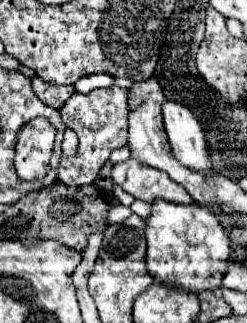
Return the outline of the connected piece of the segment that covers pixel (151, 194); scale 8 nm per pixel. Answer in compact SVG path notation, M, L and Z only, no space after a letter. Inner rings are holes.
M127 158L125 162L115 164L111 174L115 184L119 184L127 194L137 200L151 204L161 198L173 204L193 204L193 198L185 192L185 188L181 188L181 184L169 180L165 172L149 168L135 158Z

